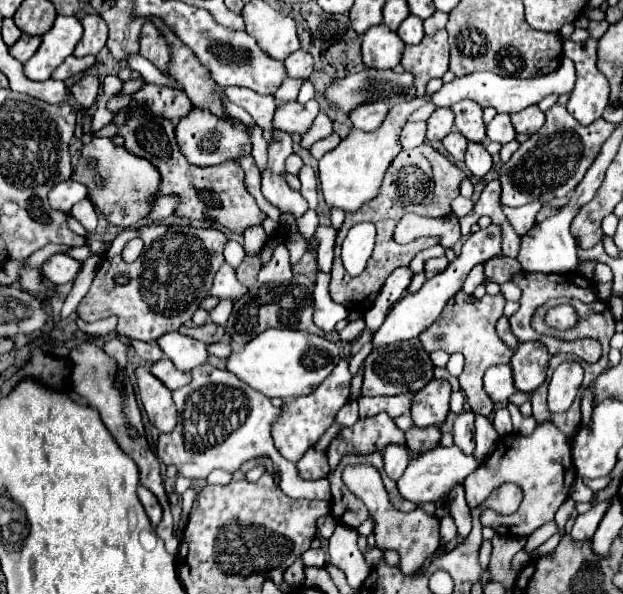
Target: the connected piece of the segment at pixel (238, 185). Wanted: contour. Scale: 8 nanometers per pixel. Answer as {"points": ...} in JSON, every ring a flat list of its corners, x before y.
{"points":[[133,115,129,117,123,125,111,123,103,127,101,131,95,133,95,137,113,137,113,135,123,135,125,137,125,149,141,159,151,161,159,173,161,173,161,187,159,195,175,195,179,197,179,203,175,207,177,217,187,217,187,219,205,219,209,217,211,221,217,221,219,225,227,227,233,233,243,235,247,227,253,225,263,225,267,219,265,213,259,211,255,199,247,191,243,191,243,169,237,161,233,163,221,163,217,167,197,167,189,163,177,145,175,139,175,125,165,119,163,115]]}

